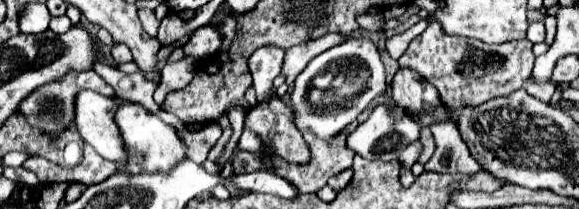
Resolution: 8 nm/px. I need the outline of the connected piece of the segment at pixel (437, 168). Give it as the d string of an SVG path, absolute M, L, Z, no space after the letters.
M453 123L431 125L437 151L425 163L427 171L435 173L479 173L481 165L471 157L467 145L463 143L457 127Z

